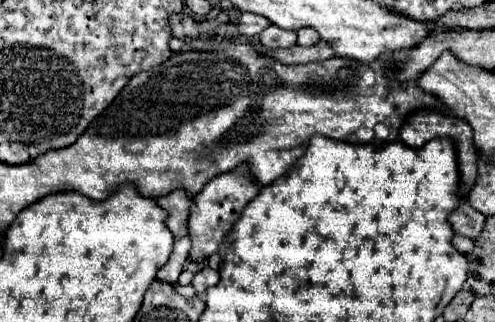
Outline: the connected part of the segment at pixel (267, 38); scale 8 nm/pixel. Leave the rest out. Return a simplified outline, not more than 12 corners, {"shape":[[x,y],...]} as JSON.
{"shape":[[276,25],[266,27],[258,37],[266,49],[296,45],[296,33]]}

